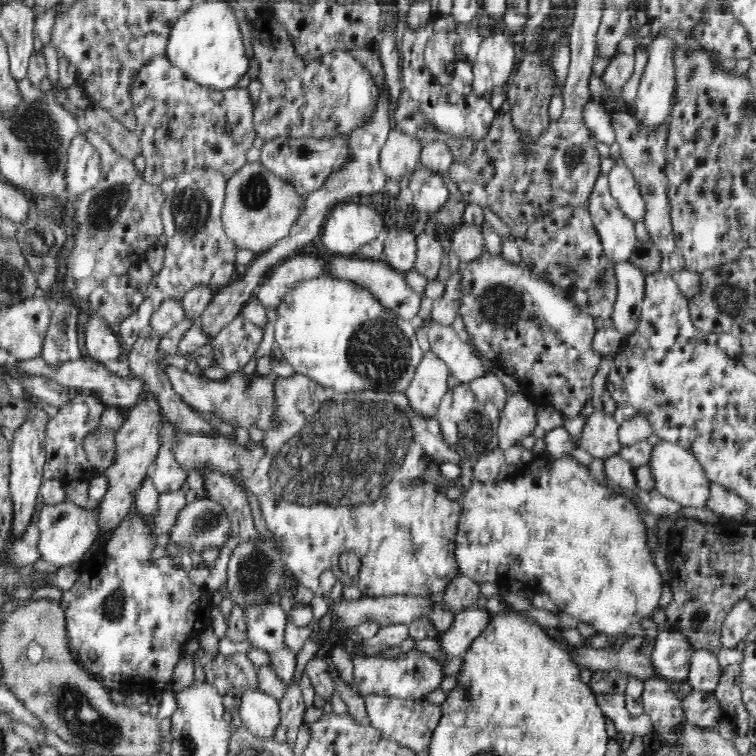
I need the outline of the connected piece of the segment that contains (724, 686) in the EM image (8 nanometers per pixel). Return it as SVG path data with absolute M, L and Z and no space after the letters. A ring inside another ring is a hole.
M722 647L717 652L721 675L714 696L725 718L731 722L734 734L738 738L747 736L749 716L741 699L741 662L743 658L740 647L727 649Z

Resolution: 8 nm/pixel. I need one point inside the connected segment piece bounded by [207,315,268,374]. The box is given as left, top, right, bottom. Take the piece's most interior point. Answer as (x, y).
(236, 345)

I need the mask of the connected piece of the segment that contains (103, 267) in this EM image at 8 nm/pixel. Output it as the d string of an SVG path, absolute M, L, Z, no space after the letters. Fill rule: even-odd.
M85 129L84 135L90 141L101 158L100 178L98 182L77 197L70 198L73 203L75 212L75 222L77 227L72 232L75 243L73 249L69 252L66 260L67 272L63 286L67 288L68 294L76 297L78 300L86 300L89 294L101 284L106 277L110 275L122 275L132 264L138 264L144 261L146 252L156 246L158 237L163 233L163 222L161 219L162 203L165 195L162 193L160 186L148 184L143 175L136 167L133 160L118 155L110 143L105 141L94 131Z

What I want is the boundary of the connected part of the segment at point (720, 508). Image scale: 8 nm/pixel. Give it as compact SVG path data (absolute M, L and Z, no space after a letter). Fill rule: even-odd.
M711 482L708 486L708 498L704 502L704 508L713 510L723 519L734 519L738 514L744 514L750 506L742 501L742 498L732 491L724 488L716 482Z

